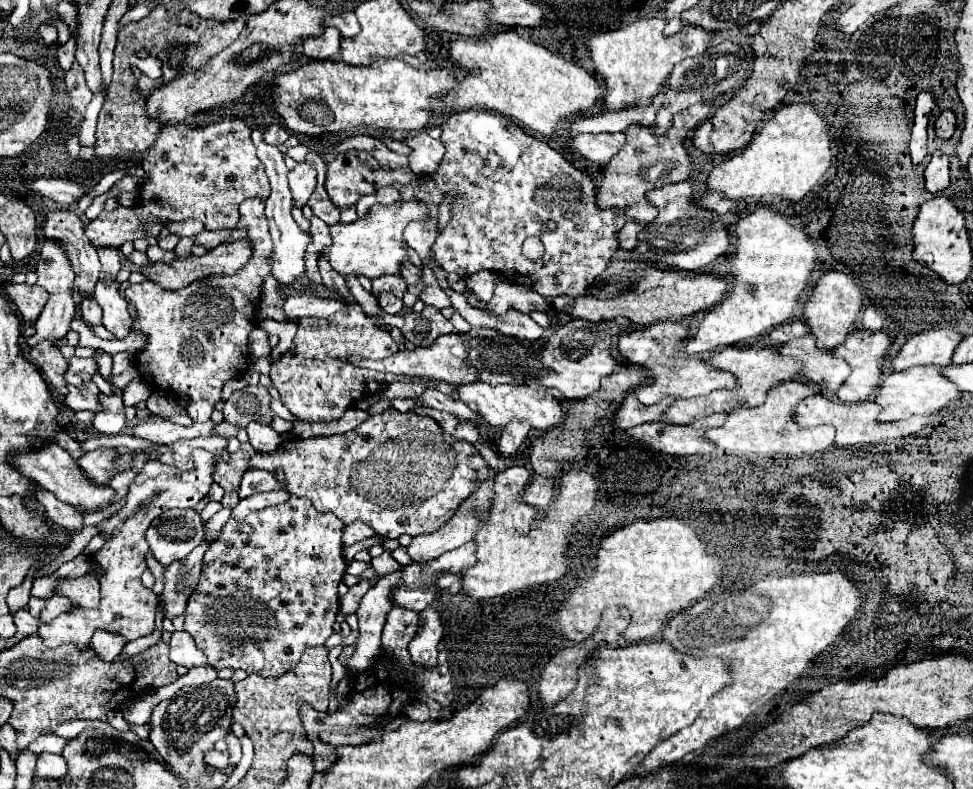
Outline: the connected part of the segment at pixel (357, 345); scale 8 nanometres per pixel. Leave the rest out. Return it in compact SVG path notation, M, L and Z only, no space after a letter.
M360 308L339 311L329 318L305 318L297 320L295 344L271 366L271 382L281 394L281 402L305 422L333 422L343 418L345 410L359 400L371 396L365 374L369 370L357 368L345 360L345 356L365 356L383 360L393 356L399 346L393 342L387 330L375 326L371 318Z

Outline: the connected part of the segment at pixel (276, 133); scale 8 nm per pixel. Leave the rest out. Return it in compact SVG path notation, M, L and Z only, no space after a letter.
M271 124L265 132L265 140L273 146L283 146L287 138L289 138L289 130L285 126L279 126L279 124Z

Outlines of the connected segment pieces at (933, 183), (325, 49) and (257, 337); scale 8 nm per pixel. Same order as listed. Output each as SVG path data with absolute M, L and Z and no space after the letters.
M935 150L931 162L925 168L925 188L931 194L937 194L949 186L951 170L949 170L949 156L943 150Z
M325 28L319 38L309 38L303 42L303 52L315 60L327 60L335 56L341 48L341 32L337 28Z
M255 327L248 338L249 354L253 358L261 358L270 354L269 335L258 327Z

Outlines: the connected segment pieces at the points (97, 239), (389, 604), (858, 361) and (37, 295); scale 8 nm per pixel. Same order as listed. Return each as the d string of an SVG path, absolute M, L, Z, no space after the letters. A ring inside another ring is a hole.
M239 118L223 120L219 124L209 124L205 128L189 128L185 124L169 124L157 136L155 144L149 148L141 166L147 172L147 178L137 196L137 206L117 208L113 212L103 210L85 228L85 234L93 242L93 246L115 246L117 248L127 240L135 242L137 238L145 238L145 230L149 236L159 236L161 226L157 224L157 220L181 222L187 218L195 218L195 220L201 220L207 230L235 228L237 220L239 220L239 214L237 214L239 204L253 196L267 198L271 192L269 180L265 176L265 168L259 162L259 158L255 154L255 146L251 142L251 128ZM143 220L147 220L147 228L139 230L139 222L143 222Z
M391 572L381 576L379 582L369 588L363 596L357 616L359 616L359 642L353 656L347 662L347 672L365 670L381 652L381 628L385 626L385 616L393 608L393 590L401 582L401 572Z
M853 330L847 336L847 340L833 350L833 354L837 358L845 358L851 364L851 376L837 390L839 400L843 400L843 402L863 402L863 400L869 400L873 396L873 392L877 390L877 380L881 380L885 376L883 360L885 360L885 354L891 350L891 344L893 344L891 336L881 332L881 330Z
M9 284L5 290L23 316L25 338L33 336L35 320L39 318L43 306L47 304L49 292L45 292L45 288L41 288L41 286L27 286L27 284Z

